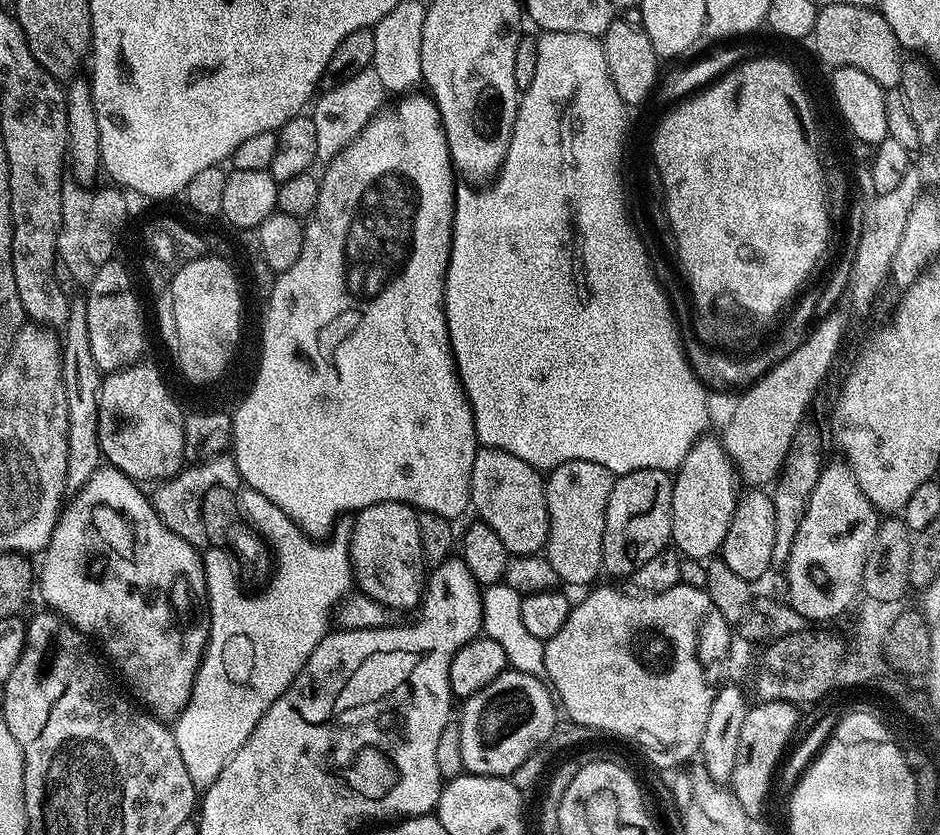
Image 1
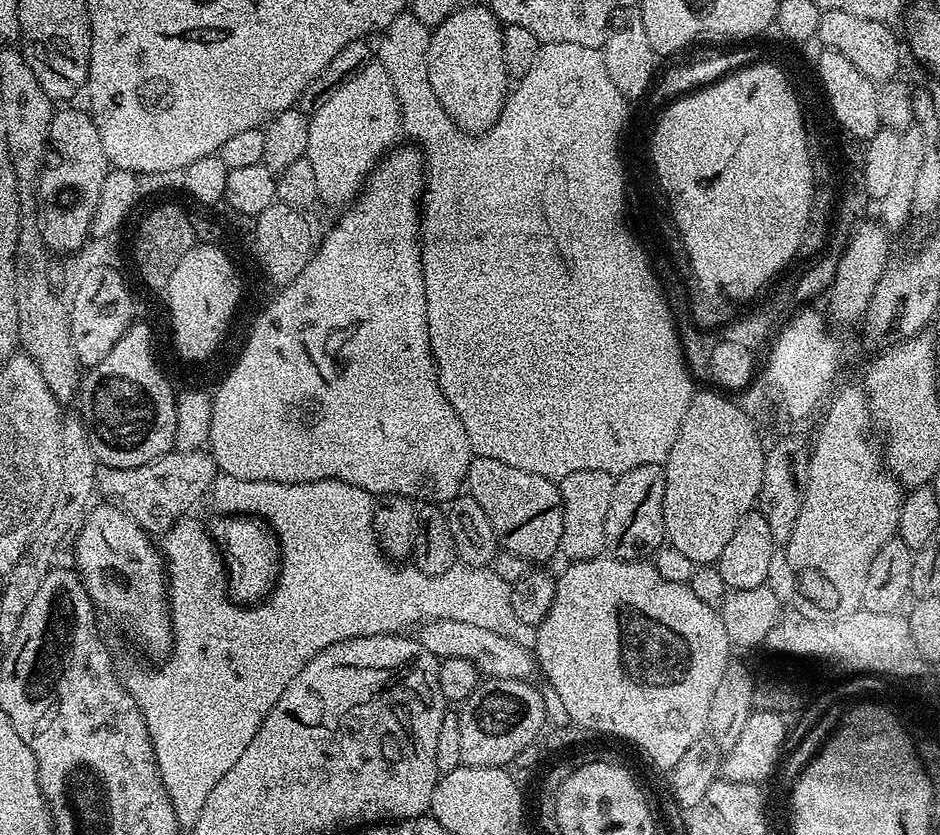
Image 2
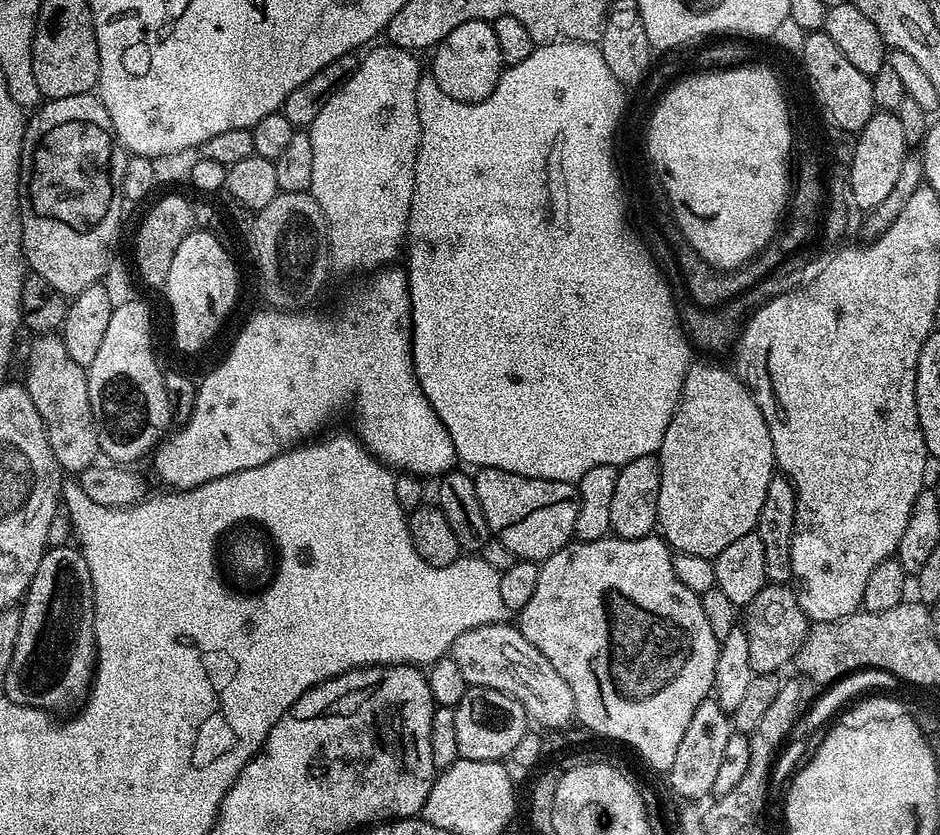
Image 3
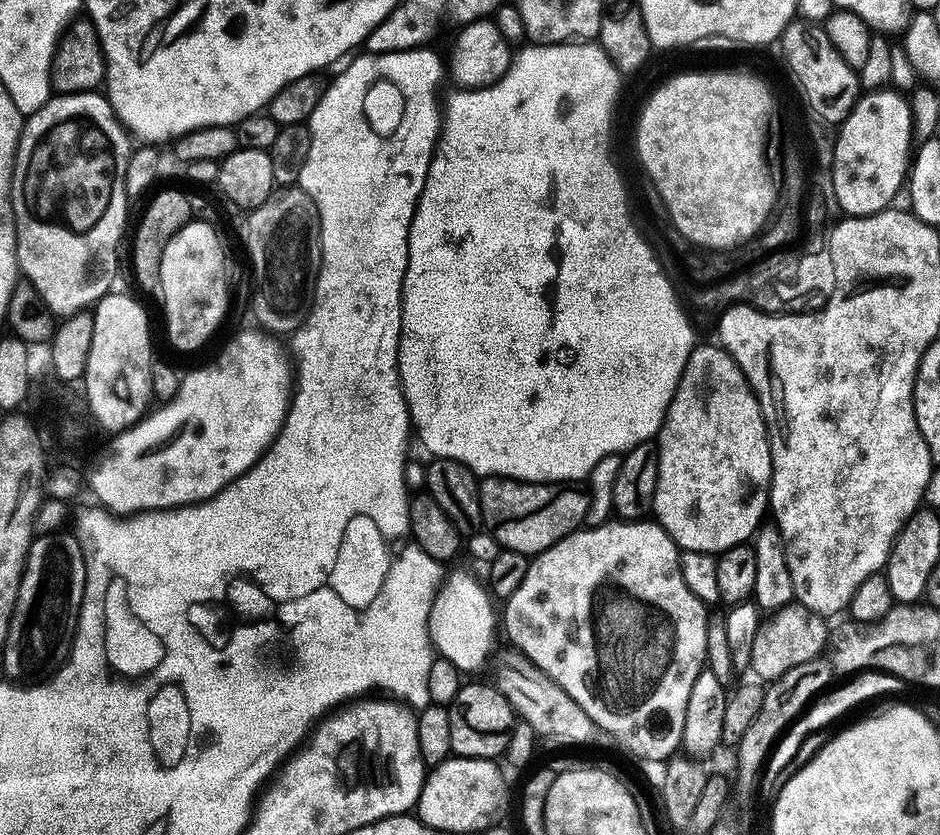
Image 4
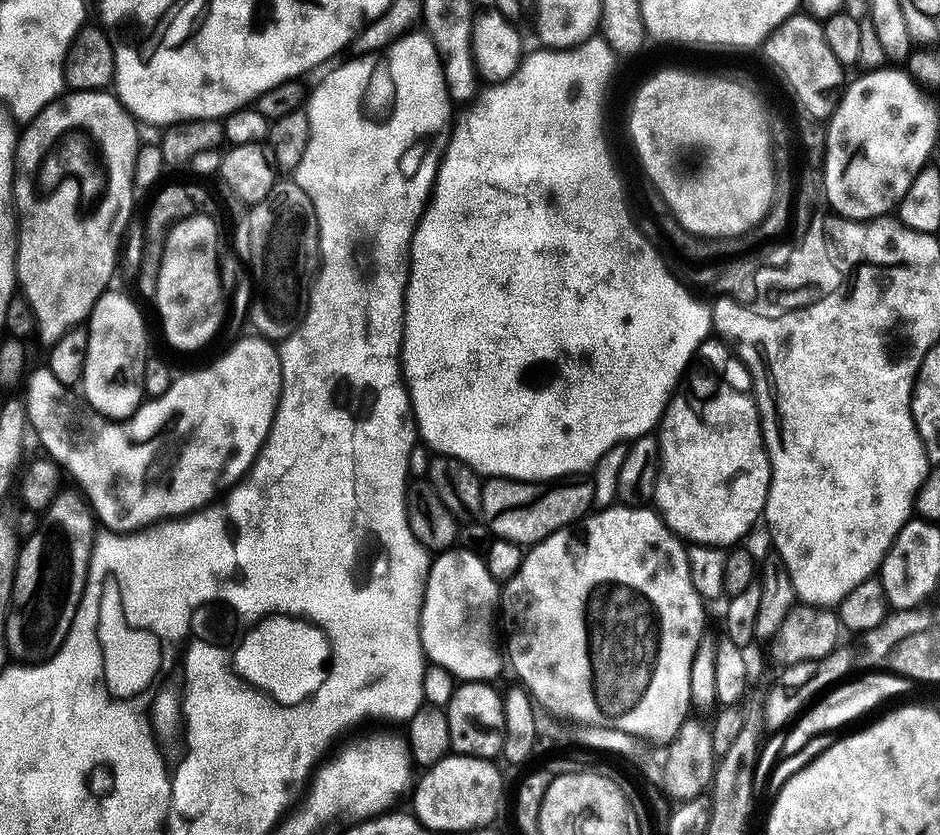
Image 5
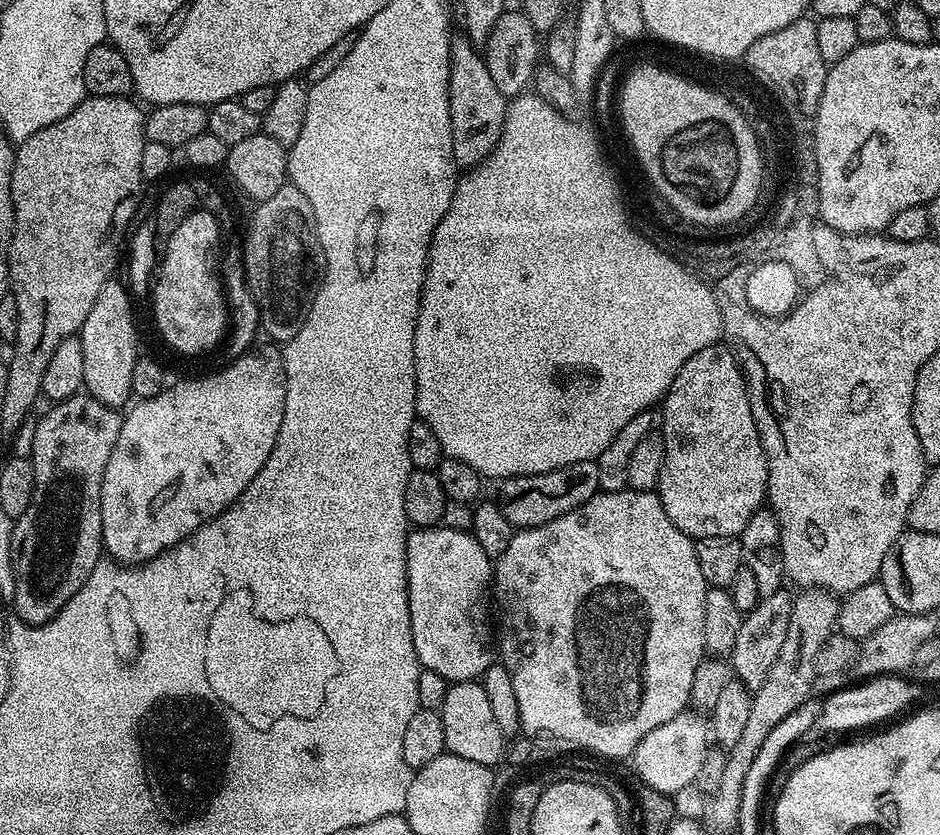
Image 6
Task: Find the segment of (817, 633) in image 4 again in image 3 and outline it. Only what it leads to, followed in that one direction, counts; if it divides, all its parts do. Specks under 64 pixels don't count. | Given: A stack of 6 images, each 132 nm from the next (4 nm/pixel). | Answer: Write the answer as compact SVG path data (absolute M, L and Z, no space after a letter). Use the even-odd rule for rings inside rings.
M769 583L743 609L742 626L746 630L746 642L750 642L750 666L755 675L761 676L779 673L779 668L784 668L787 664L789 667L795 661L796 651L800 649L802 642L808 636L810 621L791 587Z

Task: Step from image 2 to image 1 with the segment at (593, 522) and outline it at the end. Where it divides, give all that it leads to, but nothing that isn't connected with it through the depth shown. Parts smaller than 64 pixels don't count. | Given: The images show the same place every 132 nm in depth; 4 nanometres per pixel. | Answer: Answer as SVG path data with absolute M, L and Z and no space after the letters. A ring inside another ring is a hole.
M571 460L562 462L547 473L544 482L546 506L550 514L550 530L546 555L550 566L558 570L561 581L567 584L591 585L604 567L604 523L606 502L610 502L610 490L614 474L598 462Z

